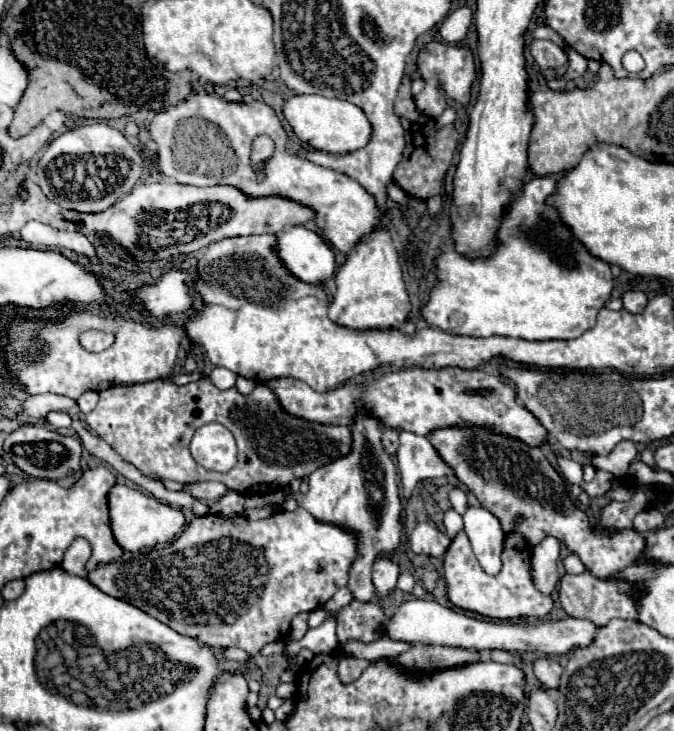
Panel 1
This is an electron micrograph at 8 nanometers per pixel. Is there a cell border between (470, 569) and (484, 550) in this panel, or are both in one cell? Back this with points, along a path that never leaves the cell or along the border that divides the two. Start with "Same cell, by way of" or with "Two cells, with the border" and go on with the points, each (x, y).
Two cells, with the border (464, 531), (471, 542), (473, 553), (481, 564), (483, 571), (492, 576), (498, 575), (501, 572), (501, 557), (506, 534)

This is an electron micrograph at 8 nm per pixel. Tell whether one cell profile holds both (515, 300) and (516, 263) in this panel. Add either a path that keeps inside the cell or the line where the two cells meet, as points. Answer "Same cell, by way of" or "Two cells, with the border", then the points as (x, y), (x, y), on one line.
Same cell, by way of (508, 282)

